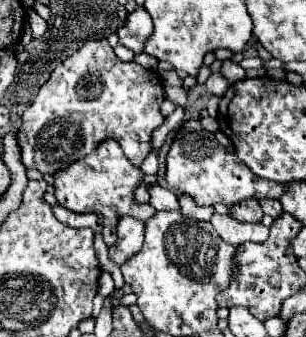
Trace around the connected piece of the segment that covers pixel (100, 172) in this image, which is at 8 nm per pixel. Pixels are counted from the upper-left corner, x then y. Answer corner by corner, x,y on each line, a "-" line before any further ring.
104,139
102,145
98,145
82,161
74,161
72,165
68,165
66,169
60,169
54,175
54,189
56,189
54,193
56,193
58,203
70,211
98,213
104,221
102,235
106,239
106,245
112,247
112,245
116,245
118,217
130,215
130,217
148,221
156,213
154,209
142,209
142,205
138,205
134,201
134,189
138,187
142,177
144,177
144,173
124,157
120,145
112,139

